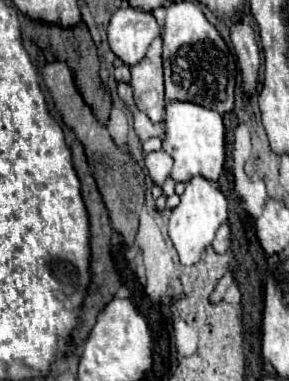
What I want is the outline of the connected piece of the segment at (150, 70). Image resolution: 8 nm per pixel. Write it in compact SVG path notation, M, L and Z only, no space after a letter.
M155 38L145 58L131 68L131 88L135 94L135 104L151 118L151 122L157 124L163 124L165 120L161 44L161 38Z

